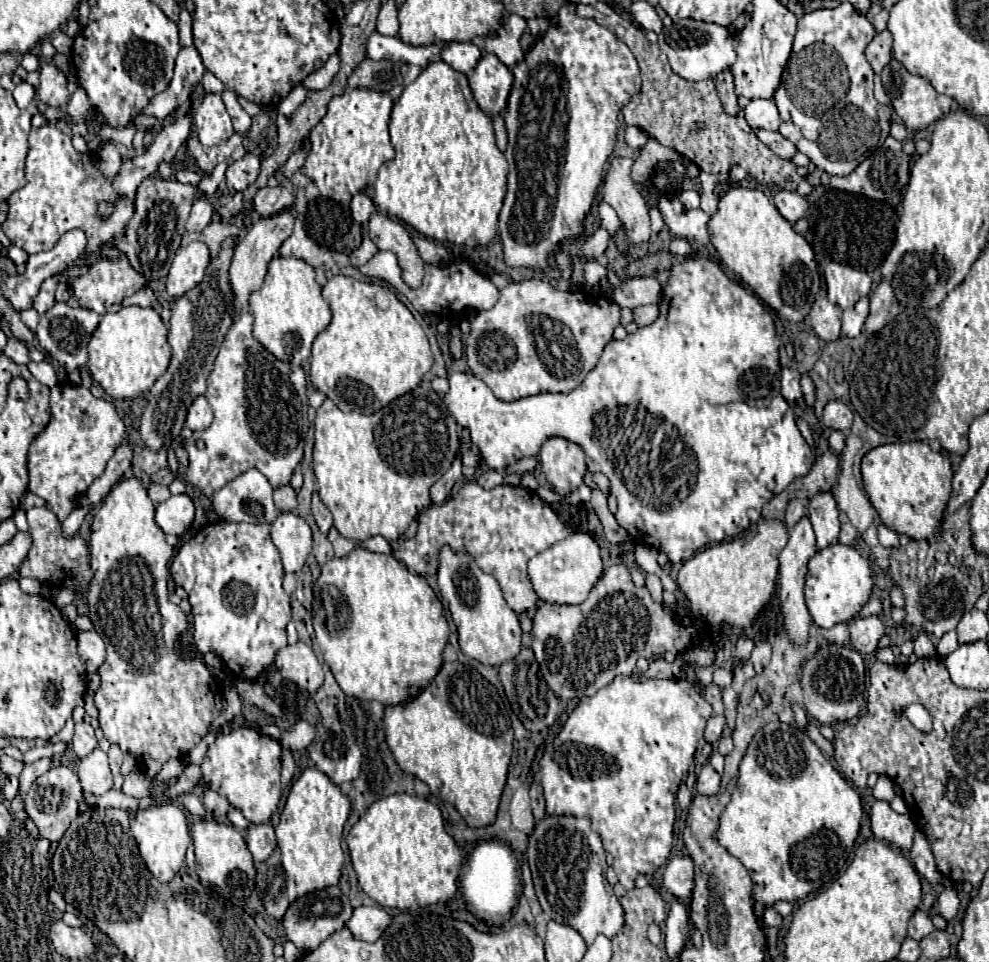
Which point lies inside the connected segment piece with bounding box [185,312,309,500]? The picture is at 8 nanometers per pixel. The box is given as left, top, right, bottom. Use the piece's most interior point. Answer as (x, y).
(260, 406)

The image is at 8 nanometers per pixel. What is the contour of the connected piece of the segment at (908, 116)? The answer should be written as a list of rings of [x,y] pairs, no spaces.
[[[895,58],[887,64],[887,68],[883,68],[881,82],[883,82],[883,90],[887,92],[887,96],[893,102],[895,112],[899,114],[899,118],[905,122],[905,126],[909,130],[923,130],[955,108],[953,98],[935,92],[935,88],[931,86],[929,80],[923,80],[923,76],[915,76],[915,74],[907,72],[907,68],[903,68],[903,64],[899,64]]]

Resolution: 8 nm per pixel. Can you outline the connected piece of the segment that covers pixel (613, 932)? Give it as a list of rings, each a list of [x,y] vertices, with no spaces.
[[[545,816],[529,836],[527,858],[547,918],[575,928],[587,944],[593,944],[599,934],[613,938],[623,930],[623,908],[605,880],[605,848],[599,834],[591,830],[589,818]]]

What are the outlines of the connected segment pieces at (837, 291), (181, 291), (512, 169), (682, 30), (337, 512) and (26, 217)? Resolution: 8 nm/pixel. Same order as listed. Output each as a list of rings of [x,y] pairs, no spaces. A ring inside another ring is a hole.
[[[829,262],[823,270],[823,276],[829,300],[843,310],[851,308],[859,298],[871,292],[871,278],[851,266]]]
[[[191,242],[189,246],[179,248],[167,274],[167,294],[179,298],[195,288],[203,280],[209,260],[209,248],[205,242]]]
[[[567,2],[557,12],[557,16],[551,20],[549,30],[535,42],[535,46],[525,54],[525,58],[513,68],[513,76],[515,76],[515,84],[513,84],[513,90],[511,90],[511,96],[509,96],[507,110],[503,114],[507,134],[509,134],[509,144],[507,144],[507,150],[505,150],[505,158],[509,162],[509,176],[507,176],[505,202],[503,202],[503,208],[501,208],[501,214],[499,214],[499,232],[501,232],[503,250],[505,250],[505,262],[509,266],[525,266],[525,268],[533,268],[533,270],[547,270],[549,266],[555,266],[547,260],[547,256],[555,254],[557,244],[561,244],[563,240],[583,232],[583,218],[587,216],[587,212],[589,212],[589,208],[595,200],[597,188],[603,182],[603,166],[605,166],[605,162],[607,162],[607,158],[613,152],[615,142],[617,142],[617,128],[619,128],[617,116],[623,110],[623,106],[631,100],[631,96],[639,94],[641,74],[639,74],[639,66],[637,66],[637,60],[631,54],[631,50],[611,30],[607,30],[605,26],[597,24],[591,18],[581,18],[575,12],[575,4]]]
[[[691,18],[675,20],[669,28],[663,28],[659,34],[659,48],[667,54],[673,72],[677,72],[681,78],[691,82],[715,78],[719,72],[731,68],[733,62],[737,60],[731,44],[731,34],[727,28],[719,24],[697,22]]]
[[[417,386],[415,390],[399,396],[371,416],[341,412],[329,398],[317,408],[313,448],[317,492],[323,504],[331,510],[333,526],[339,530],[339,534],[355,542],[363,542],[379,534],[395,544],[399,536],[409,528],[411,520],[431,504],[429,488],[451,468],[457,450],[459,426],[443,404],[443,398],[431,388]]]
[[[45,124],[41,128],[31,128],[29,132],[29,154],[25,166],[27,184],[13,192],[7,200],[9,216],[1,224],[1,230],[11,238],[11,242],[23,248],[27,254],[37,254],[43,250],[51,250],[59,236],[71,228],[83,228],[87,234],[87,248],[83,256],[93,250],[99,250],[113,236],[121,236],[127,220],[133,216],[133,202],[117,198],[111,190],[111,180],[97,172],[95,160],[79,154],[71,138],[63,134],[53,124]],[[103,200],[115,200],[115,212],[109,220],[97,218],[97,206]]]

